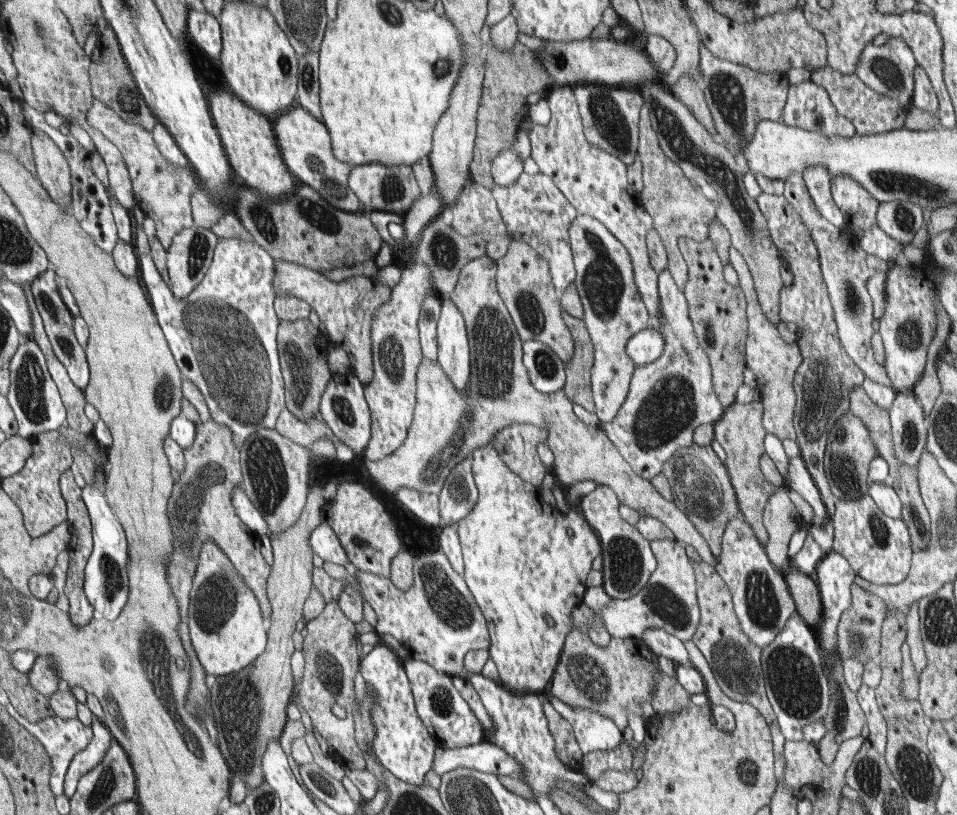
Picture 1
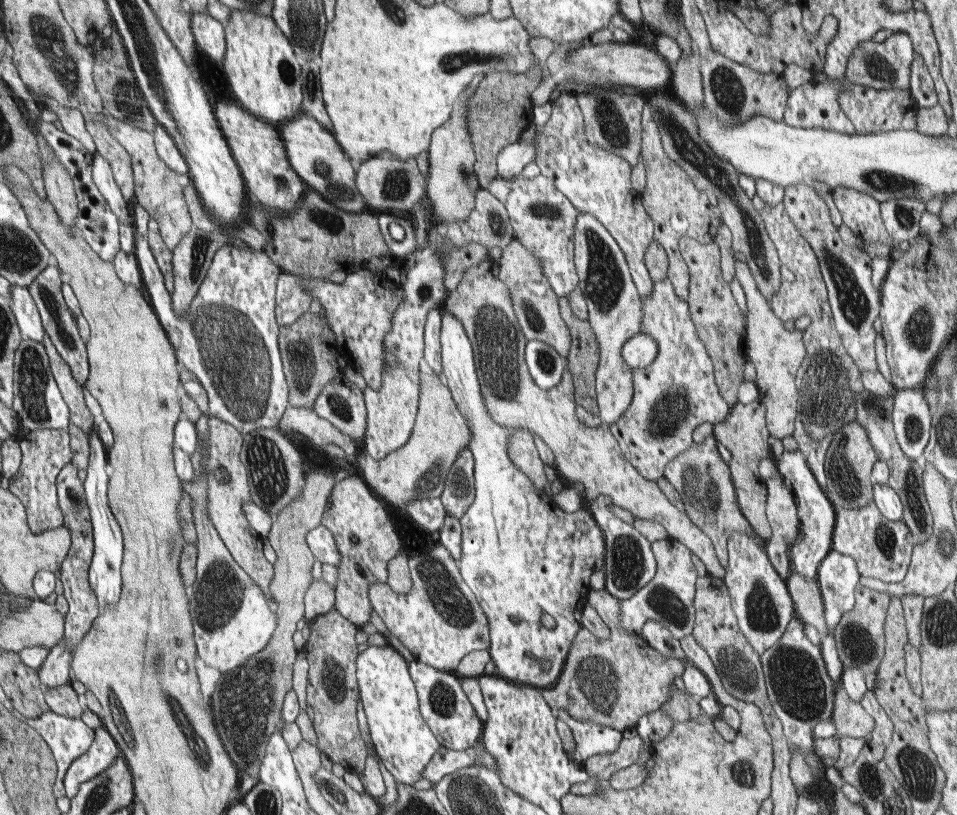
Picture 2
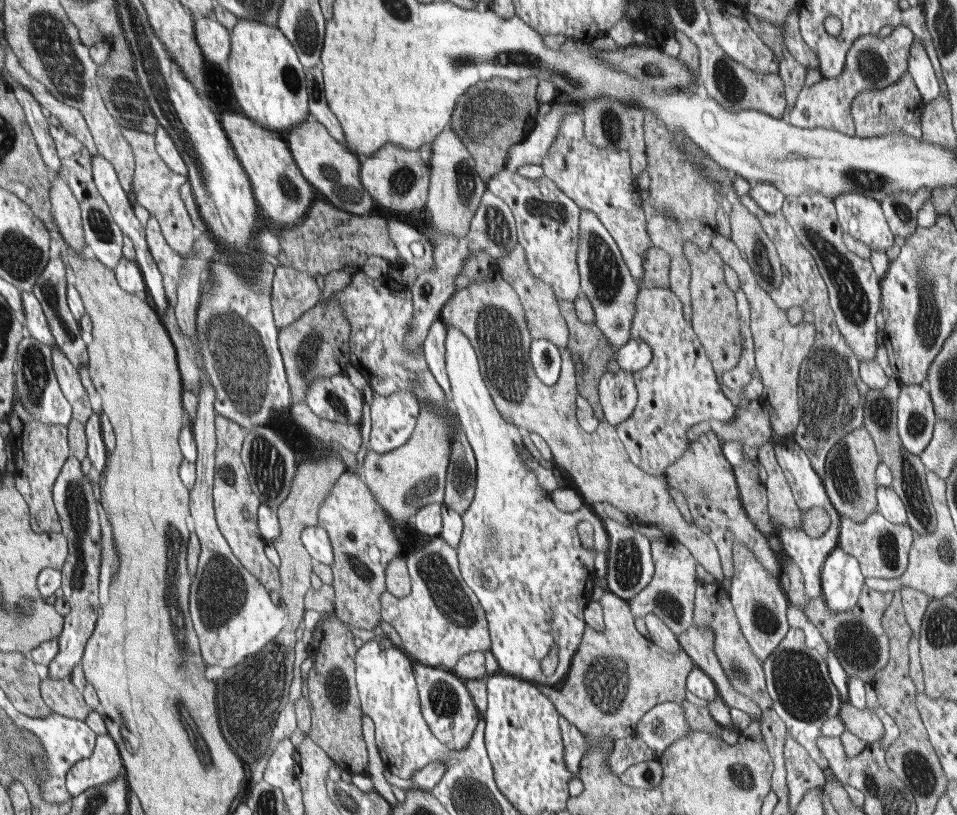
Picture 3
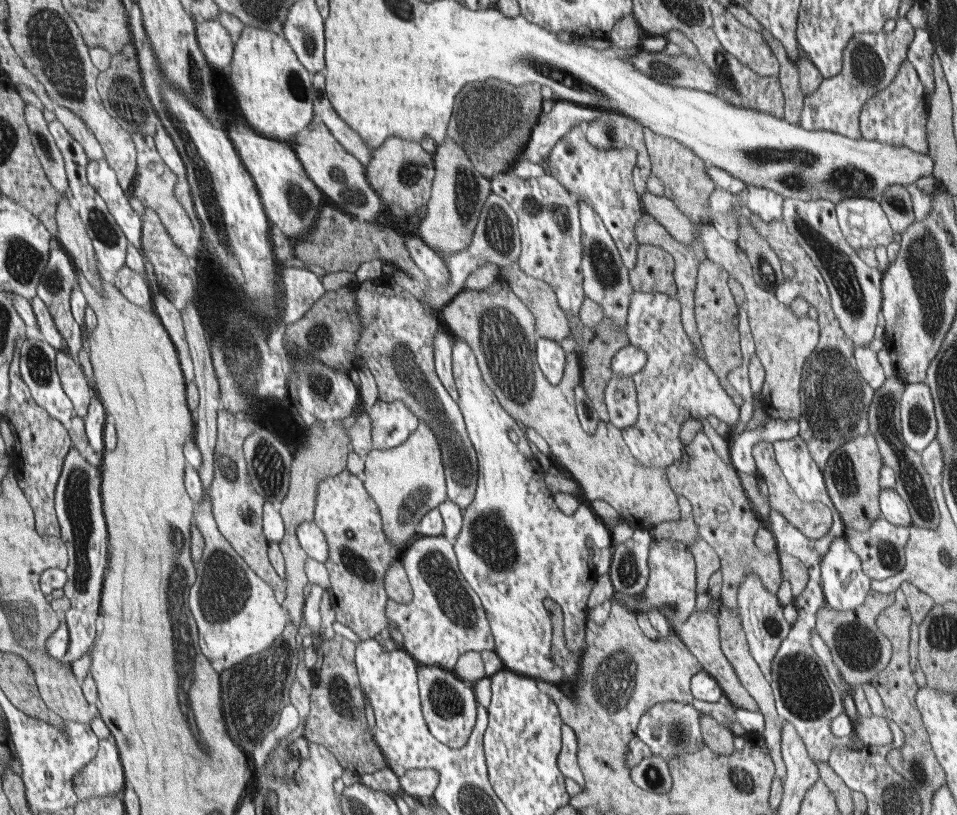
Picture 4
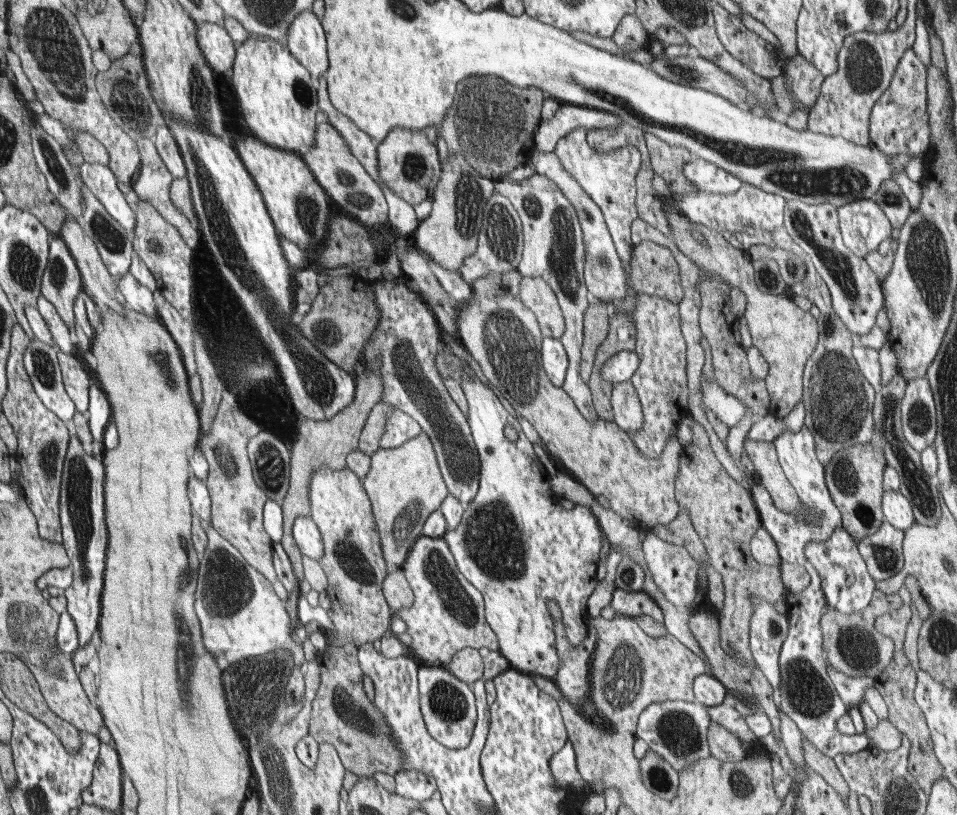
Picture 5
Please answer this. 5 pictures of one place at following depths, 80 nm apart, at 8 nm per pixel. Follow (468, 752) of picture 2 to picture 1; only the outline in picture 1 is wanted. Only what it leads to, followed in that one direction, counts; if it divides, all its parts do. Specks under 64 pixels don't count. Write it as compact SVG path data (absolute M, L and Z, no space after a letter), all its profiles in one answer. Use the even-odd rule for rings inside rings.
M483 740L481 743L457 749L444 749L436 745L431 768L441 777L472 769L485 774L517 776L521 766L499 746Z

